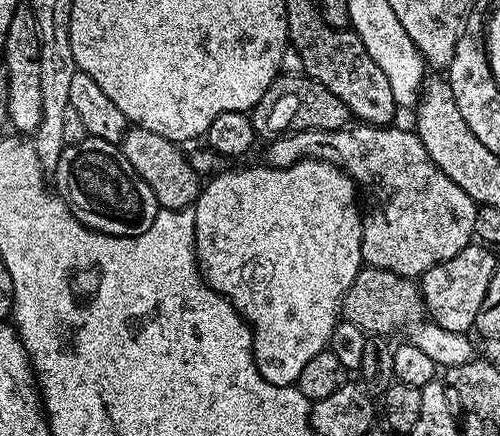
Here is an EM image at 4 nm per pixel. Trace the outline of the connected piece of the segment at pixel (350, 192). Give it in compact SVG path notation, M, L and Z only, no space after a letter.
M304 158L290 166L245 166L242 170L227 168L208 179L201 187L201 195L193 203L191 209L195 216L195 248L197 264L201 268L201 277L205 285L211 287L216 294L224 294L232 306L241 313L242 318L253 330L253 359L267 384L291 386L299 380L299 372L319 352L329 345L333 329L342 317L342 302L352 282L362 270L361 260L361 219L362 211L357 211L359 190L352 178L340 166L332 166L329 162L320 162L317 158Z

